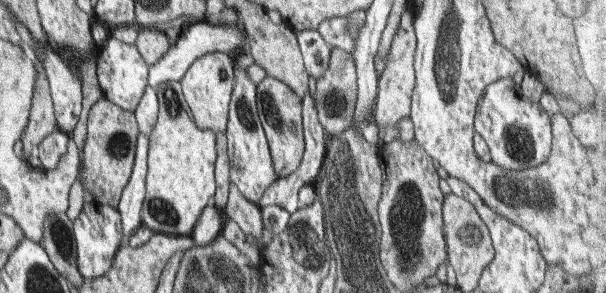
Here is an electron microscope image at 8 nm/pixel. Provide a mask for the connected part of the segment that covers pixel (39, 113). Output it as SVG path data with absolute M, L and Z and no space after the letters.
M39 58L33 59L37 69L37 87L33 94L32 107L29 113L29 123L23 130L21 137L23 145L23 156L21 160L28 159L33 149L39 146L45 137L55 131L56 117L54 106L51 99L50 87L46 67Z

